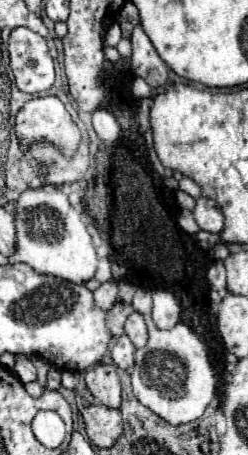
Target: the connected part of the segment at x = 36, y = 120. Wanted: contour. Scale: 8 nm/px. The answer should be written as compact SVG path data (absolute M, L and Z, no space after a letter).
M40 96L40 98L32 98L30 102L26 102L16 114L16 136L18 136L22 150L28 150L34 144L52 144L66 158L72 158L80 144L80 130L70 118L62 100L56 96Z

